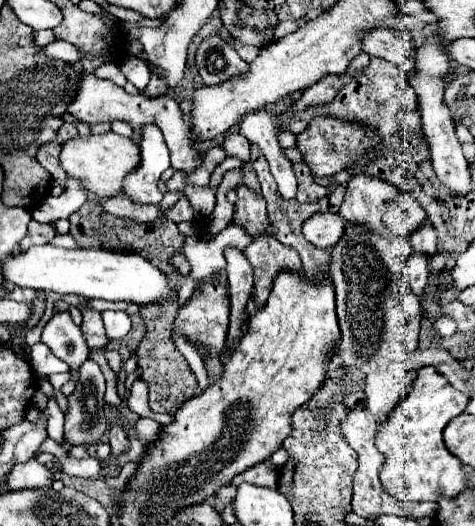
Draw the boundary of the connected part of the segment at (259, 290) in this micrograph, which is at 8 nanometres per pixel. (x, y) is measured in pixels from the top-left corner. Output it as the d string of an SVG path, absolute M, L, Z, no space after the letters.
M271 235L255 239L243 253L255 269L255 301L259 301L259 307L267 303L271 283L283 269L293 269L295 273L303 271L299 255L291 247L273 241Z

